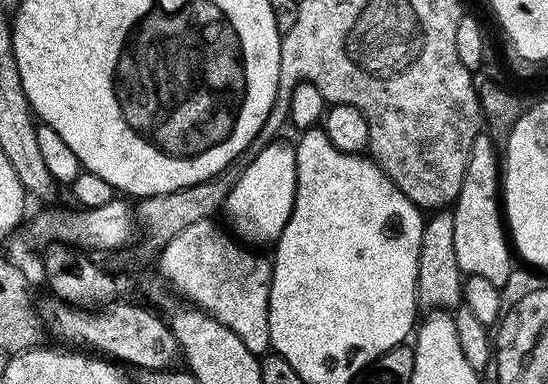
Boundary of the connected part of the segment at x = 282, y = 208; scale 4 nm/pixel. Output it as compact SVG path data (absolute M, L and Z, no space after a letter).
M272 141L263 146L261 153L253 157L245 173L241 173L237 185L233 185L227 198L225 216L231 222L230 230L247 245L274 244L291 216L297 181L295 148L290 142L279 142Z

